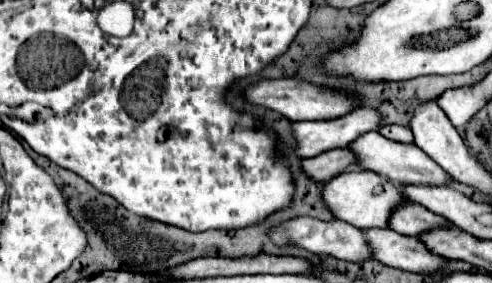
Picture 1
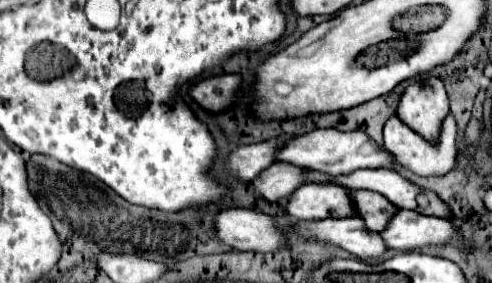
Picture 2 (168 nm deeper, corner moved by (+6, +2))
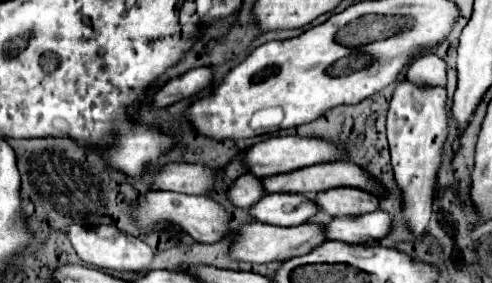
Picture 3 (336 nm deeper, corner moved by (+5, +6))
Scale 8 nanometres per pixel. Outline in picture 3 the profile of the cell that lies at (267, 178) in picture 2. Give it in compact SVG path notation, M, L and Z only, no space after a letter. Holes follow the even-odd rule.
M252 174L240 176L240 178L230 186L230 200L232 200L236 206L242 206L242 208L254 206L264 194L266 194L266 188L262 188L262 178L252 176Z

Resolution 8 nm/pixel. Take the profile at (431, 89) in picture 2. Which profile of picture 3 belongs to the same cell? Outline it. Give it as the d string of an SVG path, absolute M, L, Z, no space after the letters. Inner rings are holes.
M420 54L406 72L406 80L418 86L446 88L446 64L436 54Z

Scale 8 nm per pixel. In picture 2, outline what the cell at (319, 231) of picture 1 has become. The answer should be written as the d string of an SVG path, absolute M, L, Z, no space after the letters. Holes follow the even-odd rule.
M227 208L215 216L217 238L233 250L271 252L285 246L275 218L247 208Z

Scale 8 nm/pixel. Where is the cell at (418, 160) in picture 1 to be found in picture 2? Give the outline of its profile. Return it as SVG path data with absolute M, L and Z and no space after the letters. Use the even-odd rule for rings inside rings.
M311 130L307 134L293 136L289 142L281 146L281 150L275 156L275 162L285 162L293 164L297 168L305 170L317 170L317 172L327 172L329 176L333 174L349 174L359 168L383 168L393 160L385 150L381 150L365 132L353 130L353 132L341 132L341 130Z

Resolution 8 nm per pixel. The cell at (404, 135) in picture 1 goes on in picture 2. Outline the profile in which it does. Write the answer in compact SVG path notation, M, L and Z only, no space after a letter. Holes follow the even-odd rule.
M393 114L393 116L385 122L385 130L383 130L387 152L391 152L391 154L395 156L395 160L397 160L403 168L411 170L411 172L417 174L417 176L425 176L425 178L429 178L429 176L439 178L439 176L445 176L449 170L453 170L453 166L455 166L455 156L457 156L455 132L457 132L457 128L455 128L455 118L453 118L451 114L447 114L447 116L443 118L443 122L441 122L441 132L439 132L437 142L429 142L429 140L421 138L421 136L419 136L417 132L413 132L407 124L403 124L397 114Z

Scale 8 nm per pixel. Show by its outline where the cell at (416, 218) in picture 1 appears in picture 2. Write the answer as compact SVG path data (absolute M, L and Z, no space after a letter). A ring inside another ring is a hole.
M353 190L353 192L349 192L349 198L351 198L353 206L357 208L359 218L365 222L365 226L371 232L381 232L381 228L385 228L385 224L389 224L389 216L393 216L393 212L397 212L397 208L393 208L393 204L389 204L389 200L385 200L377 192Z

